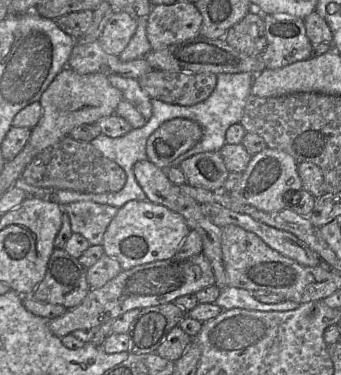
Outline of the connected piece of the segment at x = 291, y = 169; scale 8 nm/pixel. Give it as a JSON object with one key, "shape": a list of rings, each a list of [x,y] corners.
{"shape":[[[266,147],[251,156],[246,169],[242,172],[237,184],[230,190],[229,195],[241,203],[251,205],[265,212],[289,209],[287,199],[293,195],[293,192],[302,189],[297,167],[297,161],[288,153]]]}

